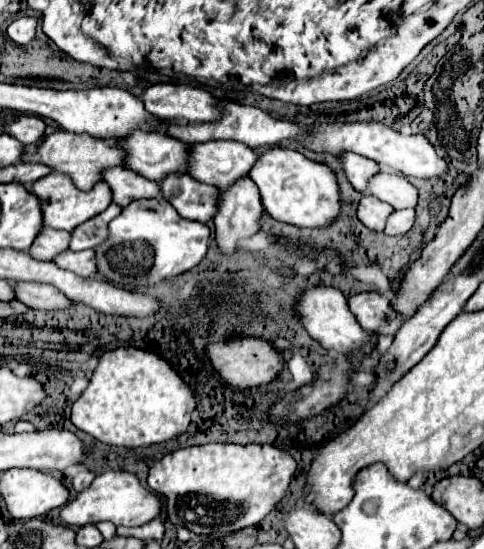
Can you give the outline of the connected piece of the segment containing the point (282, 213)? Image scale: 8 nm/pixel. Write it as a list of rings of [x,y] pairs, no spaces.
[[[274,147],[258,157],[250,179],[258,185],[264,209],[276,221],[296,227],[328,227],[340,213],[340,187],[336,173],[322,163],[306,159],[288,147]]]

